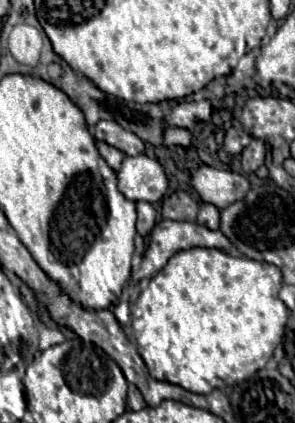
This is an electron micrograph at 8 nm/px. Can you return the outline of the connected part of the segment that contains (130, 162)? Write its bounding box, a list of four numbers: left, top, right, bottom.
[118,155,168,203]

